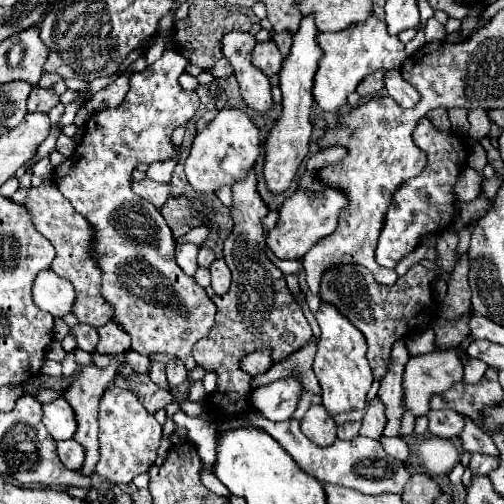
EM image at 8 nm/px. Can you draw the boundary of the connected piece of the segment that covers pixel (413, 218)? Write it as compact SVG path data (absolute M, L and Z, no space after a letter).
M426 117L418 121L418 127L412 137L414 143L426 151L428 165L424 173L406 181L402 189L394 193L394 201L388 207L384 229L380 233L378 247L376 247L376 261L382 267L390 267L390 269L394 269L396 263L420 243L422 235L438 233L450 227L454 219L454 205L456 205L452 187L462 167L466 165L466 157L468 157L468 149L464 147L462 137L456 137L454 133L440 133Z

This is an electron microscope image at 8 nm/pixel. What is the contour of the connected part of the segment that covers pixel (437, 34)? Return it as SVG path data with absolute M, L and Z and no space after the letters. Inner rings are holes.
M428 19L426 23L426 41L444 41L444 27L436 19Z

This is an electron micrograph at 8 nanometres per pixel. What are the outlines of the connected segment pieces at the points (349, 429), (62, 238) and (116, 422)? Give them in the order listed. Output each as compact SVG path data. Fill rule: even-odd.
M346 421L338 427L338 439L352 439L358 435L360 423L358 421Z
M44 181L40 187L32 187L26 199L26 207L32 211L34 225L38 225L38 231L54 245L56 259L52 263L52 269L56 275L68 279L74 289L78 291L78 305L74 305L74 315L80 323L90 323L94 327L106 325L114 317L114 307L110 301L104 299L100 291L102 283L102 269L98 265L98 259L94 257L94 245L96 245L96 229L74 211L70 201L58 191L58 187L52 181Z
M108 387L100 401L100 461L96 473L112 483L130 483L136 475L146 473L156 461L156 449L162 439L162 427L158 421L140 405L140 399L134 391L120 387Z

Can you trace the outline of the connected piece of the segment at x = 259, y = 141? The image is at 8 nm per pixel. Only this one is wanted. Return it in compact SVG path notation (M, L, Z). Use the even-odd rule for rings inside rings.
M222 109L212 123L196 135L190 155L184 163L186 177L190 185L200 193L216 193L222 187L232 187L234 183L242 181L256 165L262 155L264 139L260 135L258 125L244 109Z

